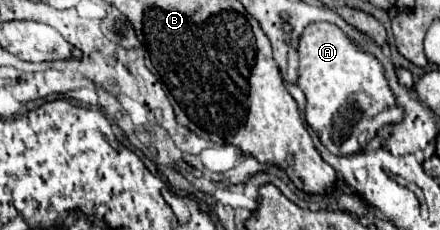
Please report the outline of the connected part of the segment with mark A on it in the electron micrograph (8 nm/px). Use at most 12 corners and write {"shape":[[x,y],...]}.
{"shape":[[338,27],[298,43],[306,123],[358,153],[402,121],[380,61]]}

